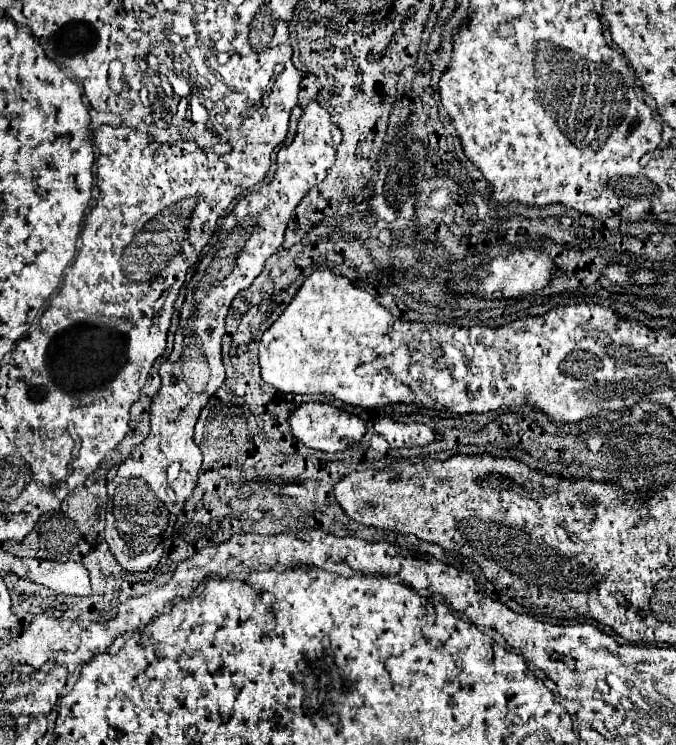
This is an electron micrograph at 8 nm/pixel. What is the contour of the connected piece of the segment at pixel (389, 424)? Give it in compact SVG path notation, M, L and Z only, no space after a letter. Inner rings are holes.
M378 416L374 420L374 430L382 436L390 448L412 448L412 446L426 446L436 440L436 434L426 424L402 424L392 420L390 416Z

